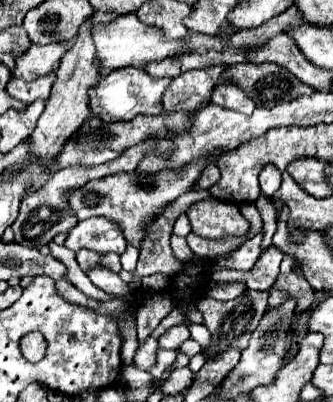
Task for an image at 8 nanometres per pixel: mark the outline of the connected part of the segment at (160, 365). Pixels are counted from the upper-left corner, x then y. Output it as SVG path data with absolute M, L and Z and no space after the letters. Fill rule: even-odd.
M158 348L156 352L156 364L150 368L150 373L163 373L174 360L176 360L176 350L164 350L164 348Z

